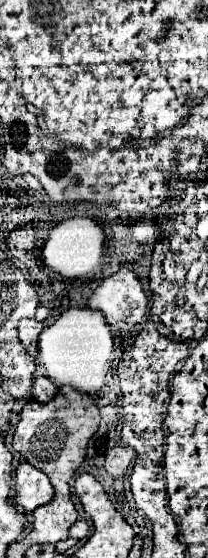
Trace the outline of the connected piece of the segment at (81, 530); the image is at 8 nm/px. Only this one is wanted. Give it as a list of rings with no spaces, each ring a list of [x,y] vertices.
[[[78,520],[78,522],[74,522],[74,524],[70,526],[70,538],[82,540],[82,538],[88,536],[88,530],[90,530],[88,522],[86,522],[86,520]]]

